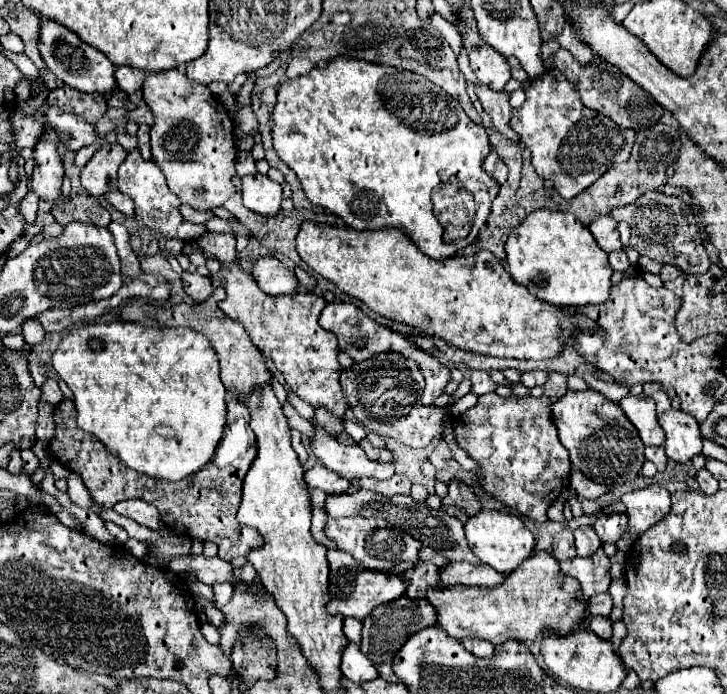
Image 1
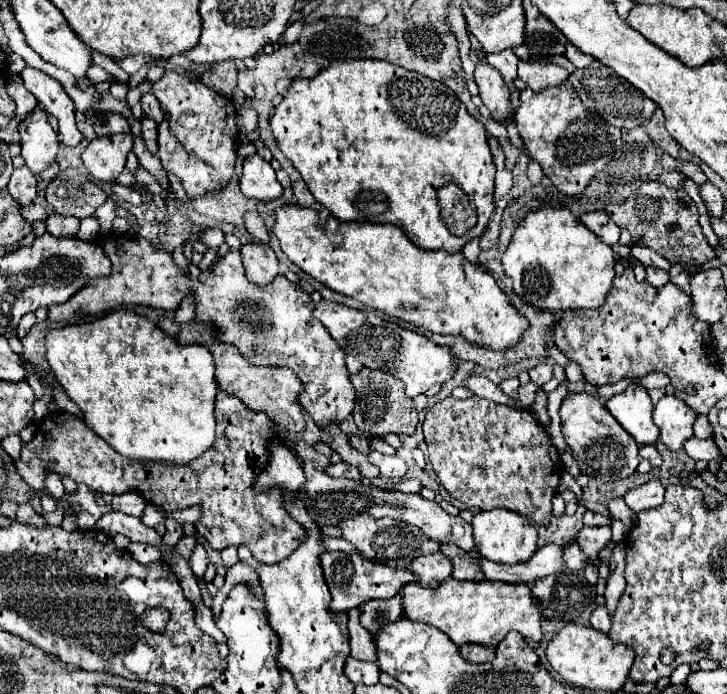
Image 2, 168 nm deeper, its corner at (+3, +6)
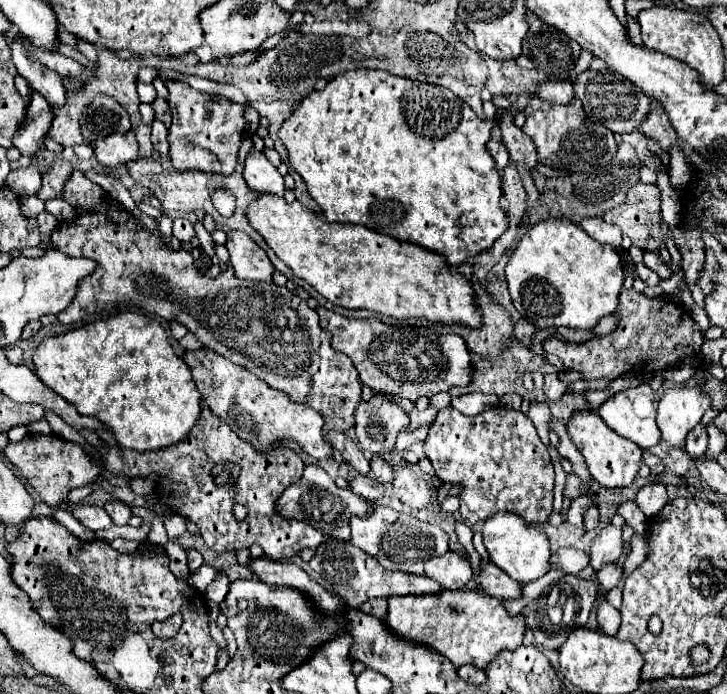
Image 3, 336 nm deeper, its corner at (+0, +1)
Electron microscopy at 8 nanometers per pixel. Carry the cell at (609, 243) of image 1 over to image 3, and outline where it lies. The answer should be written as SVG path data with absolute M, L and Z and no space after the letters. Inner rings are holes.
M601 217L583 219L579 225L589 233L589 237L597 239L599 243L607 243L611 247L619 247L621 245L621 229L615 227L615 225L605 223Z

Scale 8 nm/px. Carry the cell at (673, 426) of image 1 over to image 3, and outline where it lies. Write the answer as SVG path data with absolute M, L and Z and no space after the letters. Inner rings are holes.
M671 387L659 399L657 427L661 437L671 447L683 447L689 431L701 421L703 413L709 409L709 397L705 397L697 387Z

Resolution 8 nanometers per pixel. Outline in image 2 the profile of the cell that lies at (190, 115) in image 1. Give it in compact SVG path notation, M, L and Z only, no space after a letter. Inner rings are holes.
M174 70L154 82L154 96L166 112L164 122L158 126L158 158L164 170L180 178L190 198L224 188L234 174L236 162L238 128L232 100Z

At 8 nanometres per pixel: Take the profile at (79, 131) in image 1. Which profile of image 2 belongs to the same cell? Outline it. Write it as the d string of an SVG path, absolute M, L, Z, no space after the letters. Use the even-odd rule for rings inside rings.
M26 66L20 74L24 78L24 86L28 92L36 96L36 100L44 106L44 110L52 116L58 118L58 128L62 142L66 146L78 146L82 142L82 134L76 126L76 116L74 116L74 104L70 96L64 92L62 84L42 70Z

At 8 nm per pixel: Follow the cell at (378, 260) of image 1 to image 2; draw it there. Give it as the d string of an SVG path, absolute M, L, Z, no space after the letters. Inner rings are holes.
M286 204L276 210L276 224L272 228L280 240L282 252L314 280L322 282L334 292L350 296L364 306L370 306L388 316L410 322L422 330L438 334L462 334L470 342L506 350L514 346L522 332L528 328L528 320L510 306L508 296L498 288L496 280L480 264L470 264L462 252L450 254L444 250L424 250L412 244L406 234L394 224L370 224L370 222L340 222L336 218L322 220L318 210L310 210L298 204Z

